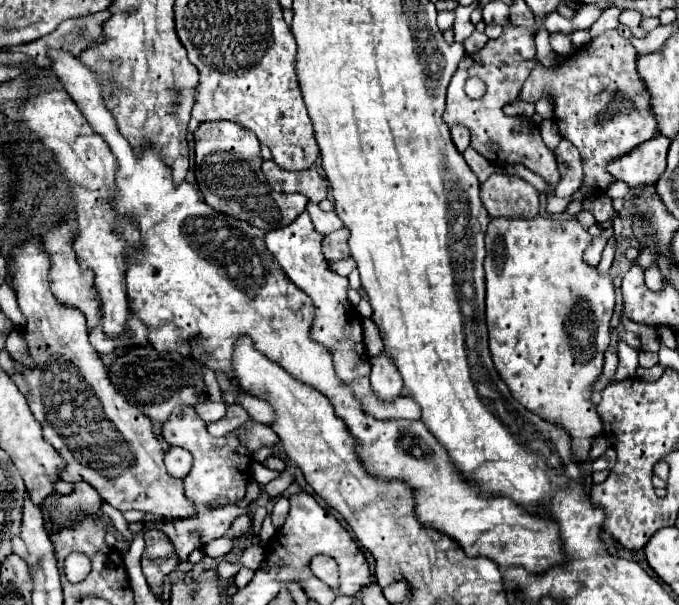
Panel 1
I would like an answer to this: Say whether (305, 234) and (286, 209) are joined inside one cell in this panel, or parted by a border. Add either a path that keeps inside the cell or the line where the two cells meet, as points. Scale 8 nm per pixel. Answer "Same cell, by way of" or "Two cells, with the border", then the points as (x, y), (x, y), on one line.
Two cells, with the border (266, 233), (283, 226), (288, 226), (301, 212), (306, 211)

